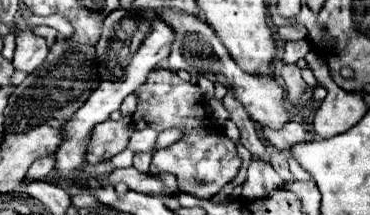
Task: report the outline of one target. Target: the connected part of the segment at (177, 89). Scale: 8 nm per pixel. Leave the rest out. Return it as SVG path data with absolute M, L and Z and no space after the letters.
M153 69L143 83L135 91L137 95L137 111L133 113L133 123L137 129L141 127L153 127L155 131L165 131L169 127L179 127L187 131L183 139L163 151L155 151L151 161L151 173L171 173L179 181L179 189L183 193L191 193L199 199L211 199L217 195L227 183L231 183L239 169L241 169L241 157L237 155L235 143L217 131L211 115L207 113L207 107L203 105L201 89L191 83L183 81L177 73L171 73L167 69Z

